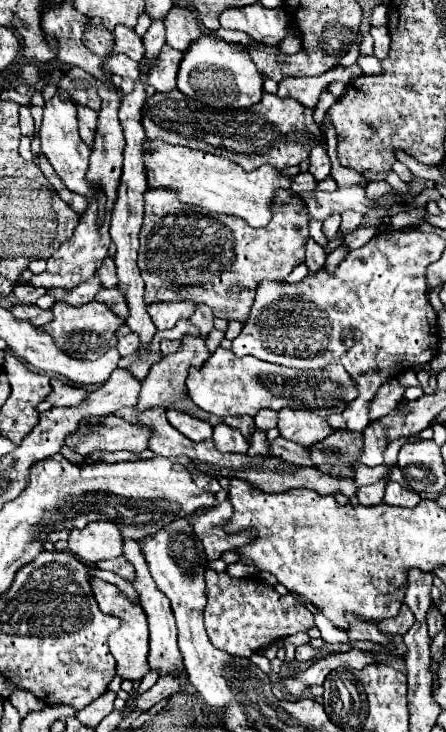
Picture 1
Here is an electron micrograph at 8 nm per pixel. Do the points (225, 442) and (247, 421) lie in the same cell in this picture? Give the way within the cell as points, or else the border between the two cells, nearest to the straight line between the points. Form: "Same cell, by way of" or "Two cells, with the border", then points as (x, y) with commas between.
Two cells, with the border (223, 423), (228, 424), (233, 428), (238, 428), (240, 432), (242, 432), (242, 435), (246, 437), (246, 441), (249, 442)

